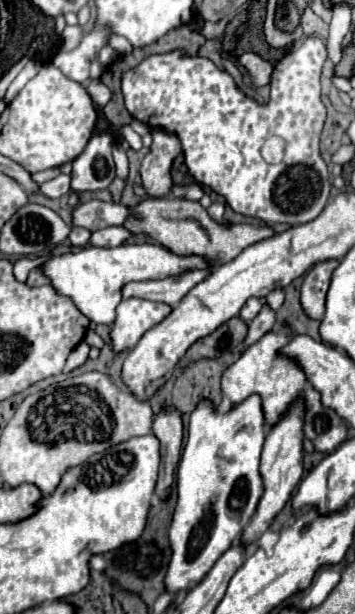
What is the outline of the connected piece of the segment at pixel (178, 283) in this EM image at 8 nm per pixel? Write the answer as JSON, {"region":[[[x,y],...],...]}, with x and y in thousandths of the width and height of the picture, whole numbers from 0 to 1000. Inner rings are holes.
{"region":[[[580,441],[580,445],[524,445],[524,451],[473,451],[473,454],[445,454],[445,458],[372,458],[372,461],[355,461],[355,464],[344,467],[344,484],[349,484],[349,487],[361,487],[361,484],[406,484],[406,487],[456,490],[456,493],[490,500],[490,497],[501,497],[501,490],[507,490],[558,458],[569,458],[586,445],[592,445],[592,441]]]}

